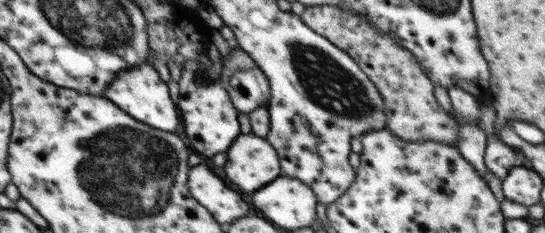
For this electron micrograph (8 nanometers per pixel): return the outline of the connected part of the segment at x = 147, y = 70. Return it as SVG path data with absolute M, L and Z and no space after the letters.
M143 62L139 65L121 70L106 87L103 96L110 99L117 107L126 111L137 121L151 125L161 131L175 131L179 125L179 113L171 97L167 83L161 80L159 73L151 63Z

